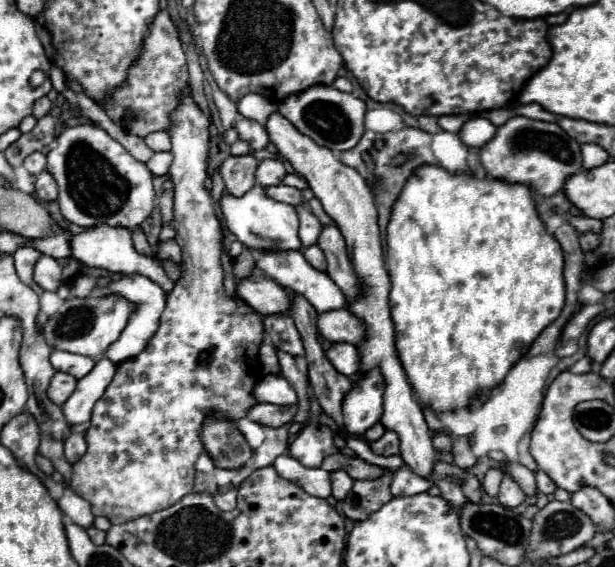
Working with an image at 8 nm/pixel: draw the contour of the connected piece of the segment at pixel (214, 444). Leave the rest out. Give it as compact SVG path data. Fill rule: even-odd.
M208 418L202 426L204 450L218 468L240 468L252 456L252 448L236 430L232 420Z

